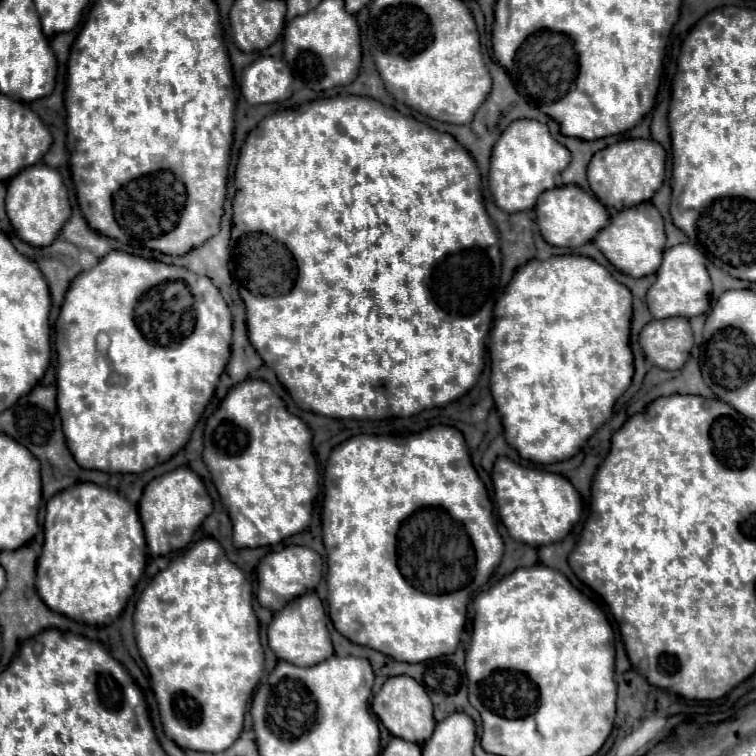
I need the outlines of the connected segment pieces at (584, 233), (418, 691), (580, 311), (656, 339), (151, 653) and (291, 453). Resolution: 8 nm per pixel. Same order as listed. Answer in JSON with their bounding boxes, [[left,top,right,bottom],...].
[[536,185,608,249],[372,675,436,745],[490,255,634,463],[640,317,694,371],[134,539,264,751],[204,379,320,549]]

